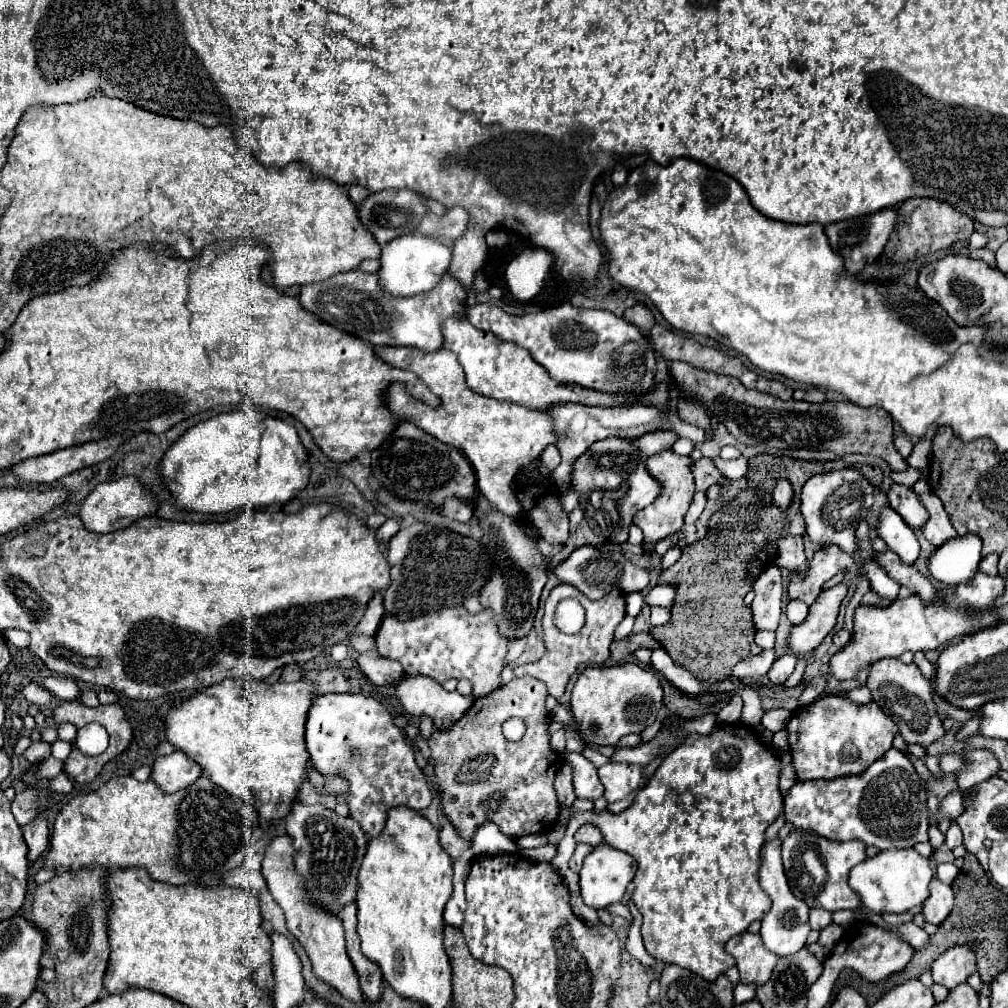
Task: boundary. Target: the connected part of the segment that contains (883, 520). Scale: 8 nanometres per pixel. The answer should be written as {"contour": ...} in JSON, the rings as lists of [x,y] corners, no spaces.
{"contour":[[[889,507],[883,509],[879,521],[875,525],[879,537],[895,551],[905,565],[913,565],[919,557],[919,543],[911,531],[911,527]]]}

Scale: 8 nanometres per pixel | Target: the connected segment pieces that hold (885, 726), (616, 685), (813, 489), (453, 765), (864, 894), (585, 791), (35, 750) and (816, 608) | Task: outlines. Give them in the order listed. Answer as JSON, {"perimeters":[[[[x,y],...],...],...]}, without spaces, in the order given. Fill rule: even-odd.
{"perimeters":[[[[825,695],[811,703],[805,709],[799,709],[787,723],[787,733],[789,733],[789,745],[791,745],[791,757],[793,765],[797,771],[799,779],[835,779],[835,777],[845,777],[845,775],[857,775],[865,771],[871,763],[875,763],[879,757],[883,757],[893,743],[897,725],[893,719],[889,719],[877,703],[867,703],[867,705],[857,705],[847,697],[841,695]]],[[[637,663],[615,667],[587,667],[571,693],[571,713],[577,723],[577,733],[595,745],[615,745],[629,733],[641,733],[663,707],[663,689],[655,673],[641,669]]],[[[857,469],[829,471],[813,475],[801,489],[801,515],[805,519],[805,535],[817,547],[839,545],[847,555],[861,557],[861,549],[855,543],[855,529],[863,521],[865,513],[873,505],[873,485]]],[[[517,677],[491,695],[475,699],[473,707],[449,729],[433,731],[429,747],[435,759],[441,807],[463,839],[469,841],[477,825],[485,819],[493,821],[511,839],[541,831],[547,833],[555,827],[559,803],[553,781],[559,755],[549,747],[545,697],[545,683],[533,677]],[[513,715],[525,721],[527,731],[517,743],[507,743],[501,725]]],[[[893,849],[855,865],[849,873],[849,887],[861,897],[861,909],[865,913],[907,913],[929,897],[927,885],[931,875],[929,859],[921,857],[913,849]]],[[[567,753],[567,761],[573,767],[573,783],[577,799],[597,801],[603,795],[603,785],[597,777],[597,769],[581,753]]],[[[35,741],[29,745],[29,749],[23,753],[23,757],[29,761],[29,763],[41,763],[45,761],[47,757],[51,757],[51,745],[45,743],[45,741]]],[[[835,585],[821,591],[819,599],[811,605],[809,615],[803,623],[793,625],[787,637],[787,649],[795,653],[809,653],[821,645],[825,635],[835,627],[839,605],[847,593],[845,585]]]]}

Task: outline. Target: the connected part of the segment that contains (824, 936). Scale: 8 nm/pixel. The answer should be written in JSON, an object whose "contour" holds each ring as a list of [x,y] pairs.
{"contour":[[[831,923],[829,927],[825,927],[823,931],[821,931],[821,935],[819,935],[819,943],[823,945],[823,947],[827,947],[827,949],[833,949],[833,945],[843,937],[843,927],[841,925],[837,925],[837,923]]]}

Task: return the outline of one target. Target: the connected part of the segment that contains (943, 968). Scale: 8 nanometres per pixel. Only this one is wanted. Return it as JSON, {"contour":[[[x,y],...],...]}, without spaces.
{"contour":[[[957,945],[939,955],[931,967],[931,973],[935,983],[947,989],[955,989],[957,985],[965,983],[969,975],[977,973],[977,959],[969,947]]]}

